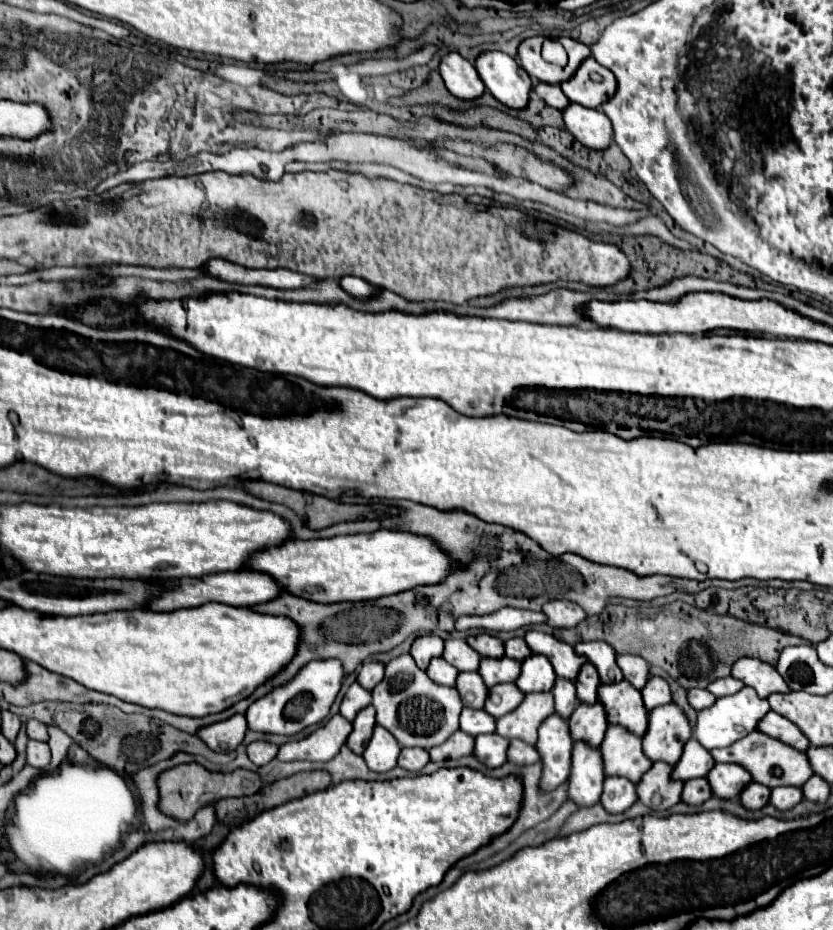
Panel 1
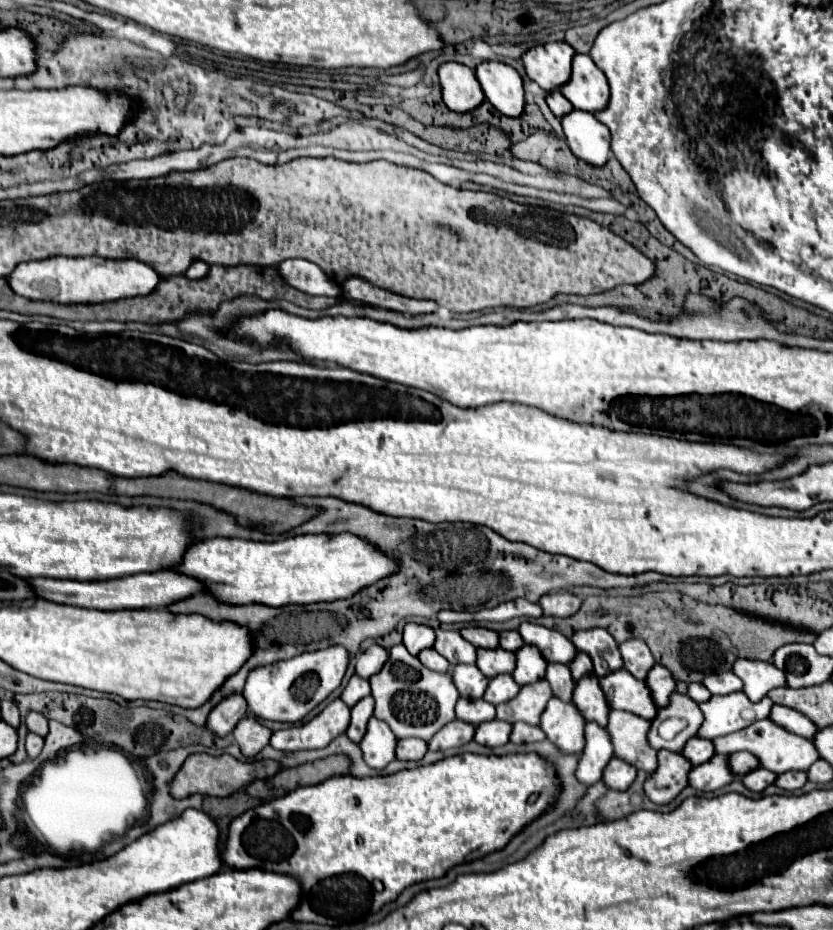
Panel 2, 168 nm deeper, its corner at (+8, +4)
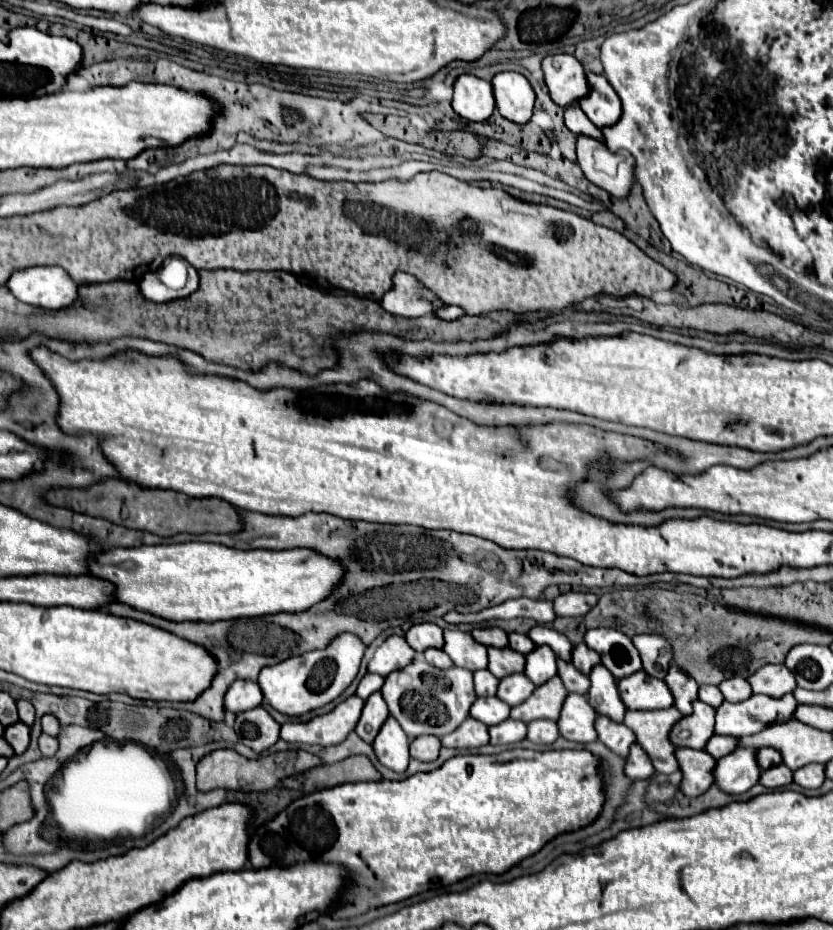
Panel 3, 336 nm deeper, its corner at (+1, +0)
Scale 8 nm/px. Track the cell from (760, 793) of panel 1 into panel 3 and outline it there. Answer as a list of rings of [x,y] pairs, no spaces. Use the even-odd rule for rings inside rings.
[[[777,765],[773,769],[765,769],[761,773],[759,783],[769,787],[769,789],[777,789],[777,787],[785,787],[793,781],[793,771],[787,765]]]

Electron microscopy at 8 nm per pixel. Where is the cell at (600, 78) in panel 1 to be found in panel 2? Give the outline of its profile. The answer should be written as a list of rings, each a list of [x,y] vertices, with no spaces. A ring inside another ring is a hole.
[[[576,55],[572,61],[572,77],[560,87],[560,93],[582,111],[600,111],[608,103],[608,81],[606,75],[596,67],[588,55]]]

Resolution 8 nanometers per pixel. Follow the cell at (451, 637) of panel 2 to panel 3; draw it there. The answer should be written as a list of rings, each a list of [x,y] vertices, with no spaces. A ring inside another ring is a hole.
[[[445,629],[445,647],[443,651],[453,659],[457,667],[477,671],[487,669],[487,647],[477,643],[471,633],[459,629]]]

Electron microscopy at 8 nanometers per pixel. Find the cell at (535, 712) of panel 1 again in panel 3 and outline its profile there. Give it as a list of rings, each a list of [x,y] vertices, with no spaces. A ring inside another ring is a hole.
[[[555,675],[545,685],[539,685],[527,701],[513,707],[511,719],[519,719],[519,721],[525,721],[525,723],[531,723],[535,719],[557,721],[565,697],[567,697],[567,689],[565,689],[563,681]]]

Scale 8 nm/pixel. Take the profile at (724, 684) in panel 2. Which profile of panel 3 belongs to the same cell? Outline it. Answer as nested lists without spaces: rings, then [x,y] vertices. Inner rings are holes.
[[[731,677],[729,681],[723,681],[719,685],[725,701],[729,703],[741,703],[745,699],[751,697],[751,685],[747,679],[741,679],[741,677]]]

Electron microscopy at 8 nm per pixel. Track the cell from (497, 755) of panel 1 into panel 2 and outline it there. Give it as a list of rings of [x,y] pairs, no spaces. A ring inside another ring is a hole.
[[[494,719],[494,721],[486,721],[486,723],[480,723],[480,725],[476,727],[474,741],[480,743],[480,745],[486,745],[486,747],[506,745],[506,743],[508,743],[510,729],[512,729],[510,723],[496,721],[496,719]]]

